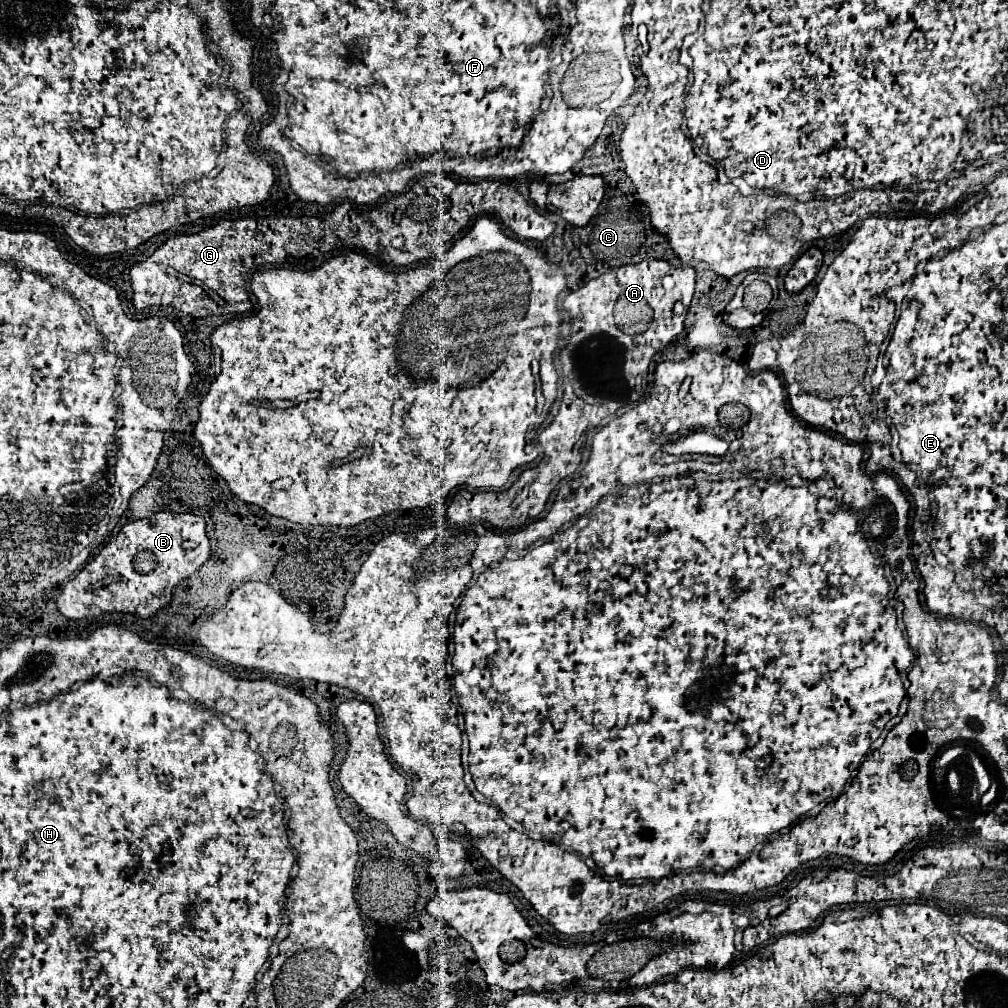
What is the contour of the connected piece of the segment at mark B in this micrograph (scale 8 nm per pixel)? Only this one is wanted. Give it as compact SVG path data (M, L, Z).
M157 512L153 520L135 520L121 528L115 540L111 540L91 562L83 566L83 570L69 580L61 596L57 600L57 608L63 616L79 620L99 614L111 614L111 612L127 612L137 618L151 618L157 610L167 606L171 602L171 594L177 584L181 584L185 578L189 578L193 572L197 572L205 562L209 560L209 538L205 534L205 520L197 514L175 514L175 512Z

